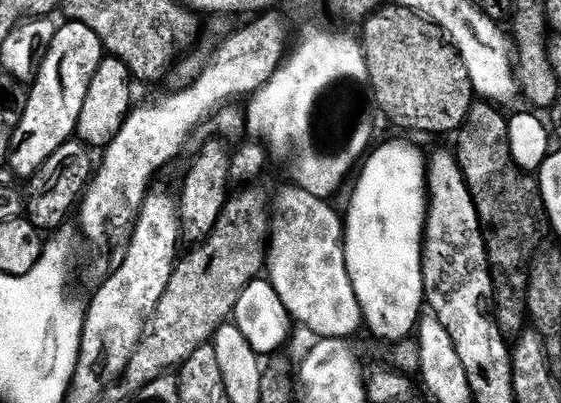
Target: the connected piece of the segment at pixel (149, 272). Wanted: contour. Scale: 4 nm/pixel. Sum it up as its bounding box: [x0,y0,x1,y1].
[85,190,184,368]

